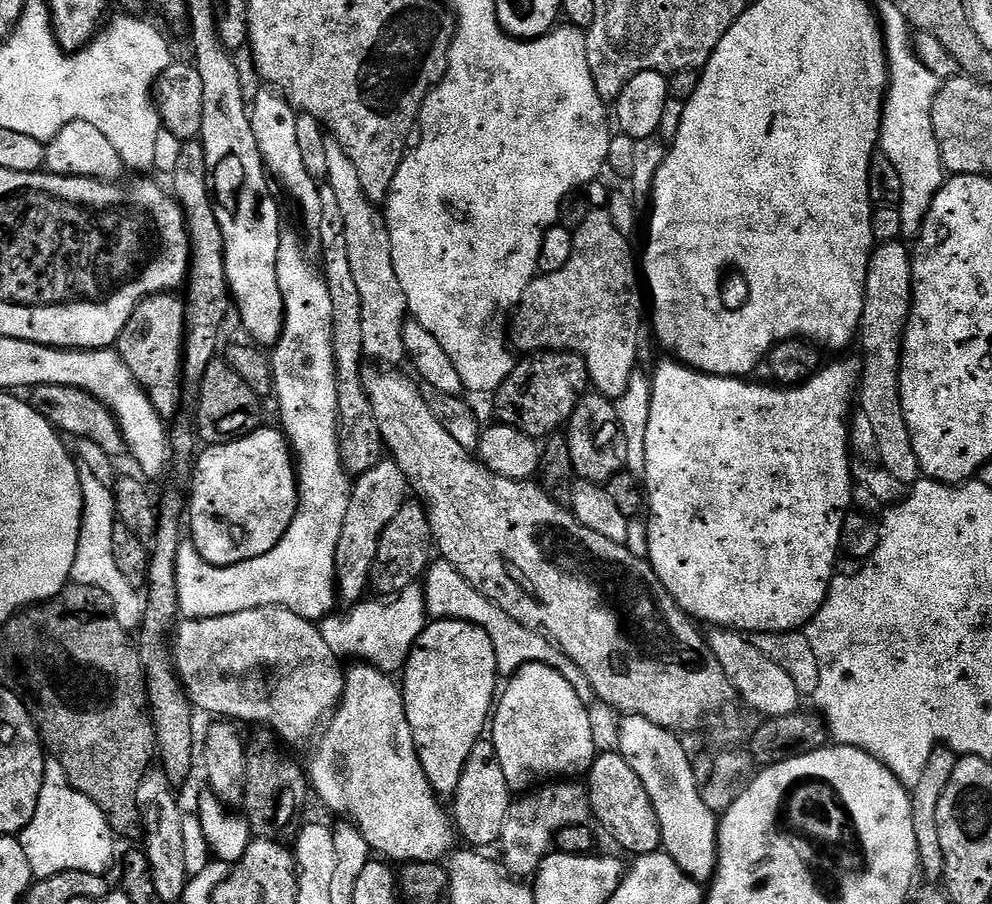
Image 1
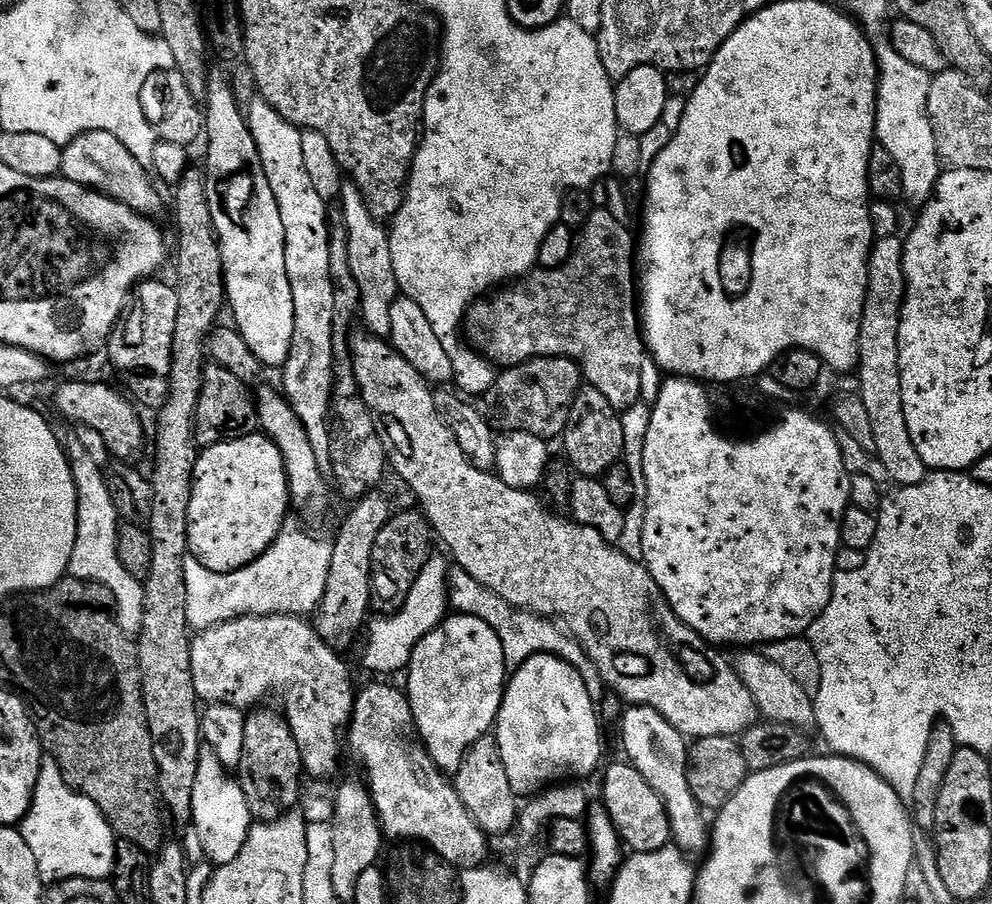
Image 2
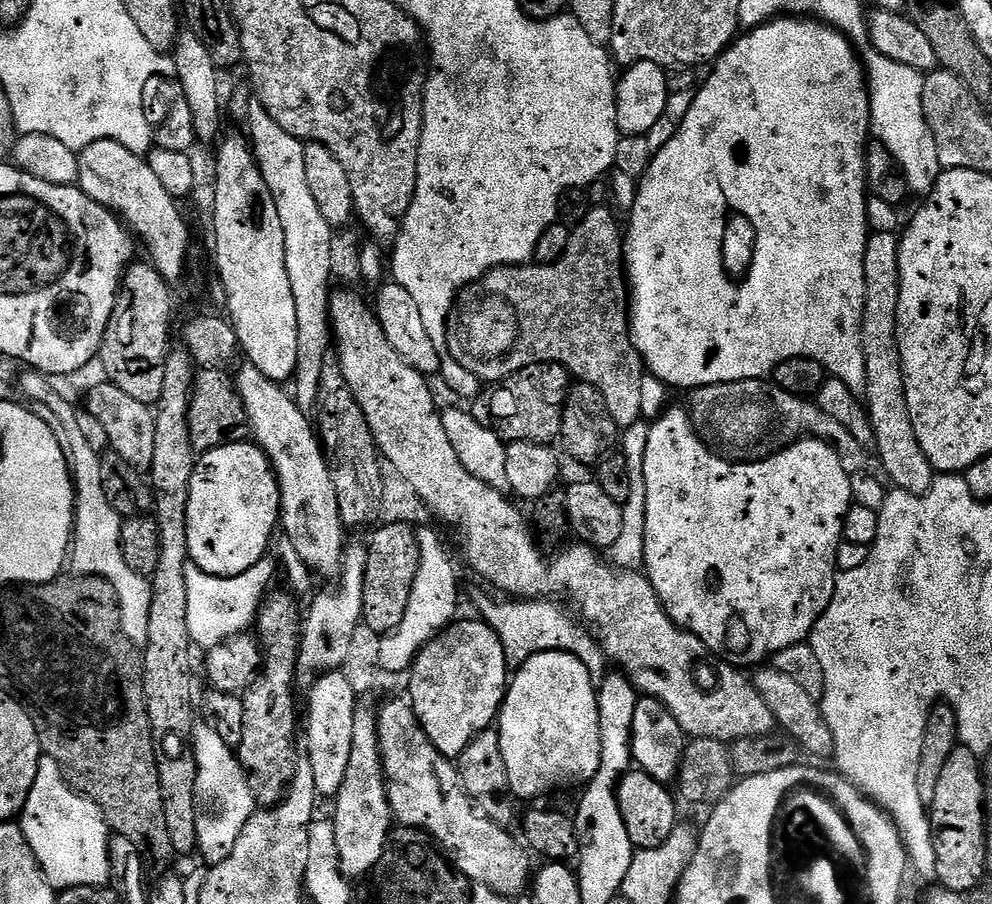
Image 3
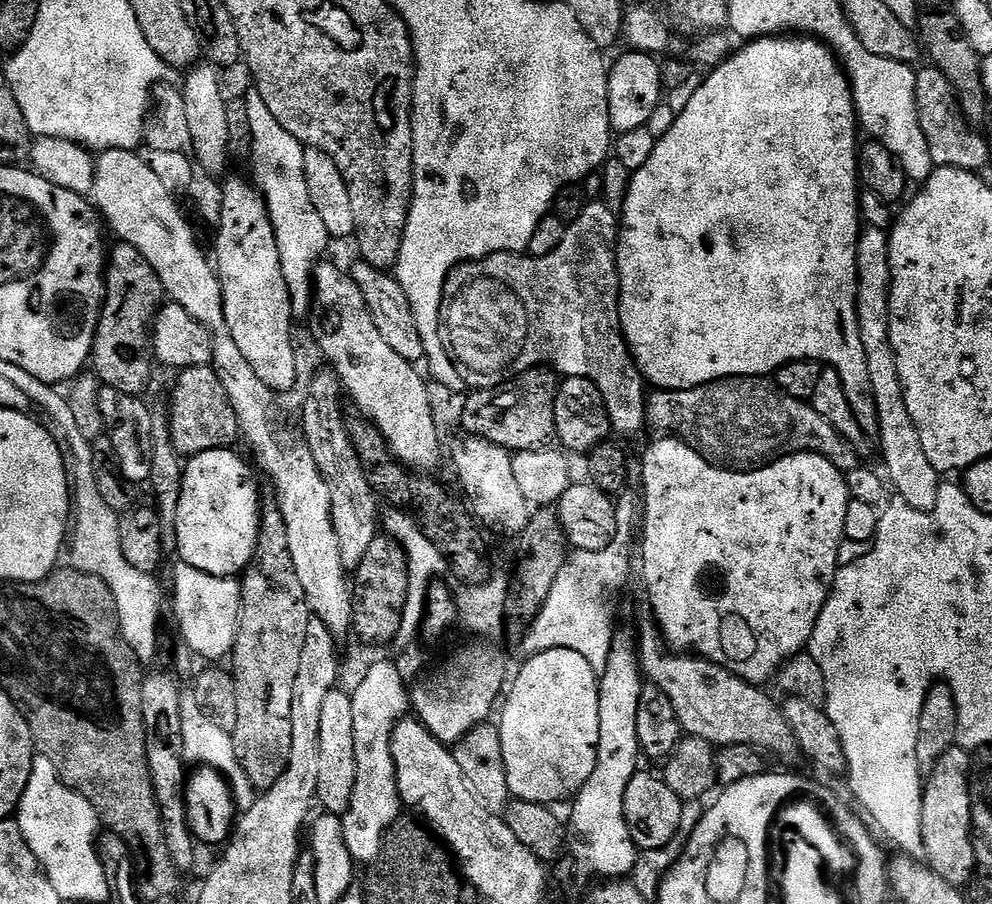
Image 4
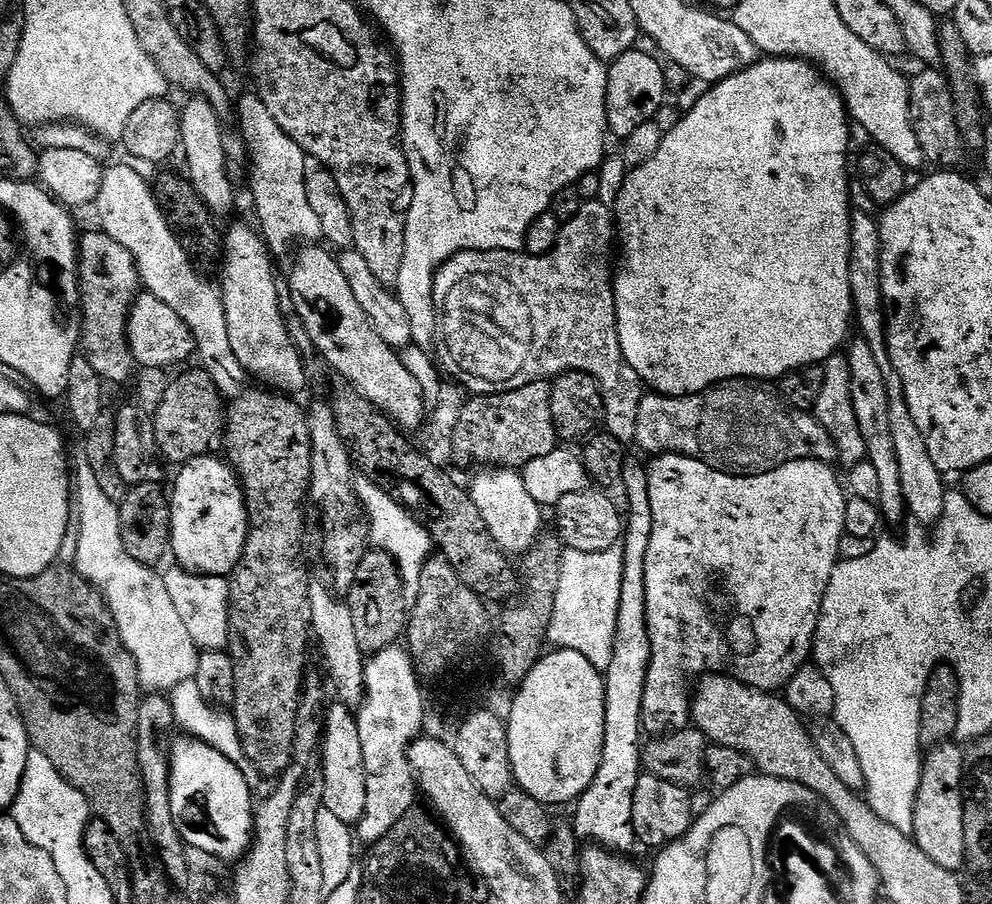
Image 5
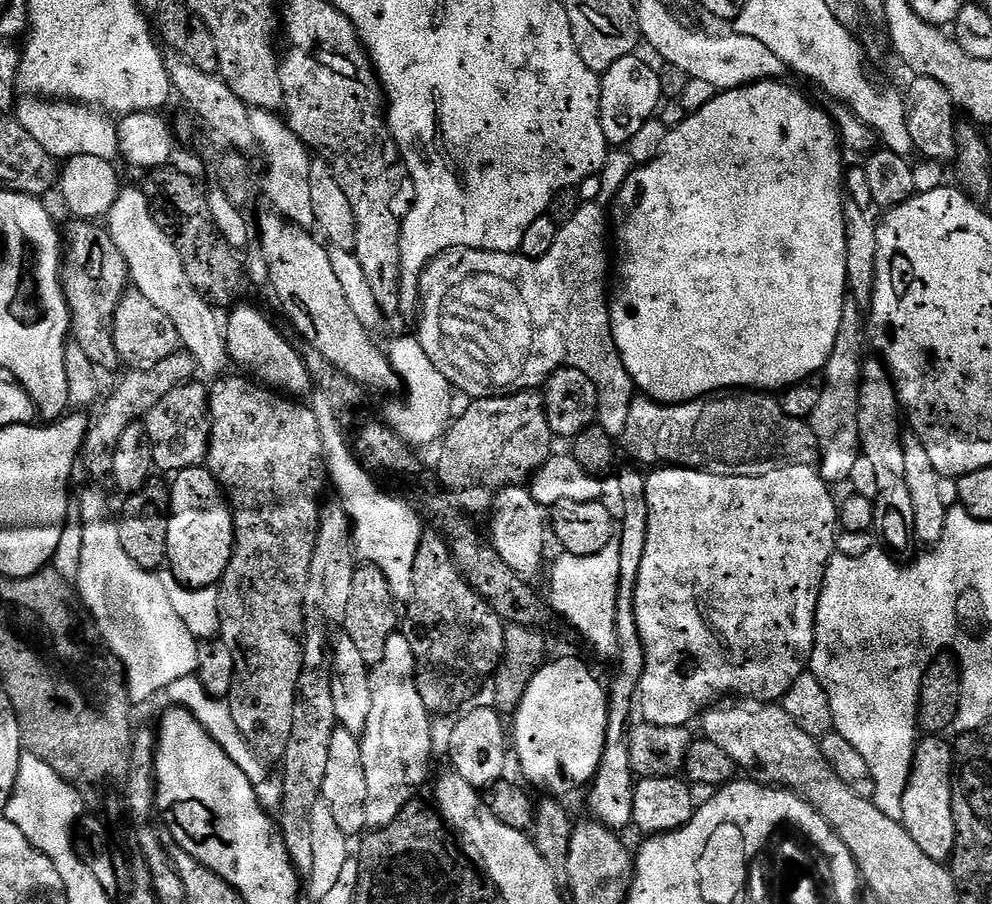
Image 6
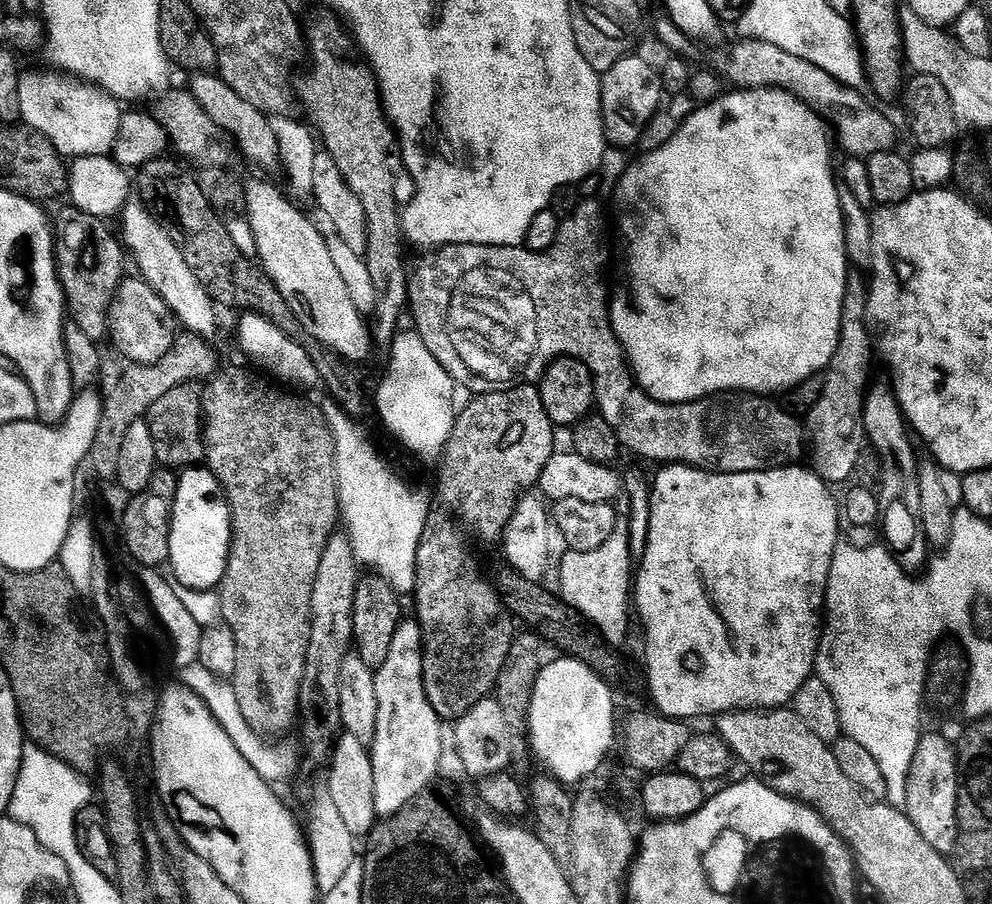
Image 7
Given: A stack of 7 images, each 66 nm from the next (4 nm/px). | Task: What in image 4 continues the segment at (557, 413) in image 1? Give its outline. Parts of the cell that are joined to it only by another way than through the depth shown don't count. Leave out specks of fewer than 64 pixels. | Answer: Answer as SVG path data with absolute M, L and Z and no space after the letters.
M547 367L530 368L516 379L501 383L499 388L476 390L467 397L460 420L469 436L480 436L510 453L534 452L543 448L556 434L554 402L558 376Z

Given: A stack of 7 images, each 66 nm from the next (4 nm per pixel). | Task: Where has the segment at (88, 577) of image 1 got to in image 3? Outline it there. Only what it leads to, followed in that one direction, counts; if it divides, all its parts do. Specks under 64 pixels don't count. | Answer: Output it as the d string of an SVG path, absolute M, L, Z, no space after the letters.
M21 371L18 392L25 396L25 401L33 405L41 404L43 415L52 425L54 438L58 438L58 446L62 446L62 454L66 458L68 468L72 472L72 486L76 489L76 519L74 535L70 545L70 568L73 573L81 576L97 576L110 586L114 586L114 594L120 607L120 621L126 638L137 646L143 646L148 637L150 622L150 598L152 586L147 576L134 574L130 566L126 566L126 558L122 558L120 545L120 525L122 517L116 513L114 506L106 498L106 490L102 490L102 470L100 469L101 454L90 450L83 441L78 427L79 411L60 392L52 389L53 381L41 372Z

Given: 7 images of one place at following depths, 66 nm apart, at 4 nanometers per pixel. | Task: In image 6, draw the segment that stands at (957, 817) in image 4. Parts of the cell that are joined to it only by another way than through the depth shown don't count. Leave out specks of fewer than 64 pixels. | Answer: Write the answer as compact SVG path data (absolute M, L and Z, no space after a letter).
M928 734L917 743L912 759L912 773L908 776L908 785L902 794L902 823L910 838L922 846L926 855L948 862L956 849L956 823L952 809L954 748L944 739L940 734Z

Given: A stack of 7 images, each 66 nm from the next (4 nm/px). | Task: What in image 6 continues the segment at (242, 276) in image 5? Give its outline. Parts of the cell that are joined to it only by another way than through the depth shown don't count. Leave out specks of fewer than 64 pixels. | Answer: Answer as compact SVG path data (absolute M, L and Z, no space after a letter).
M239 305L230 313L226 322L226 338L229 357L248 369L267 387L284 391L287 395L303 397L314 388L314 378L305 366L303 355L296 350L285 336L258 310Z

